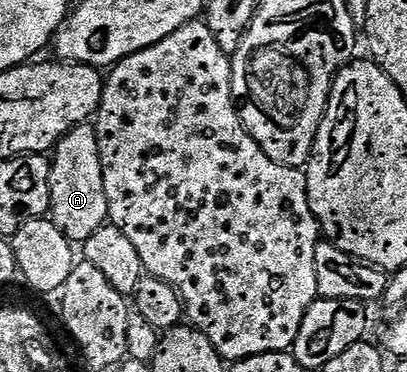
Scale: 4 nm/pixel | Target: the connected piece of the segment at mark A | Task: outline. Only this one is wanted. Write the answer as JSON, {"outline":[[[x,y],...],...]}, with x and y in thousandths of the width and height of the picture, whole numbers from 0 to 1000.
{"outline":[[[197,336],[179,344],[133,398],[120,578],[162,642],[184,659],[211,653],[229,626],[238,626],[238,616],[265,597],[258,487],[248,465],[248,422],[231,339]]]}

